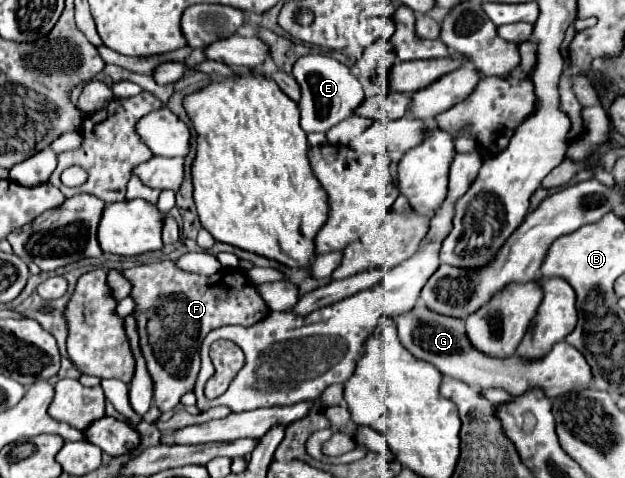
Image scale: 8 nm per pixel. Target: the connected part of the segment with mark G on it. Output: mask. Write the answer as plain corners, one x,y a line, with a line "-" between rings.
419,304
411,312
399,316
395,320
395,324
397,324
397,332
399,332
399,342
417,360
429,362
441,374
459,378
459,380
463,380
475,388
479,386
481,390
493,386
493,388
503,388
509,394
523,394
525,388
539,386
545,390
547,396
555,398
555,396
569,392
569,390
589,388
589,382
591,382
591,370
589,370
589,364
585,362
583,354
579,350
575,350
571,344
567,344
565,340
557,342
545,358
531,362
531,364
525,364
521,368
521,358
517,358
517,356
509,356
505,360
483,356
481,352
477,352
469,344
469,340
465,336
463,320
439,316
431,310
427,310
423,304

